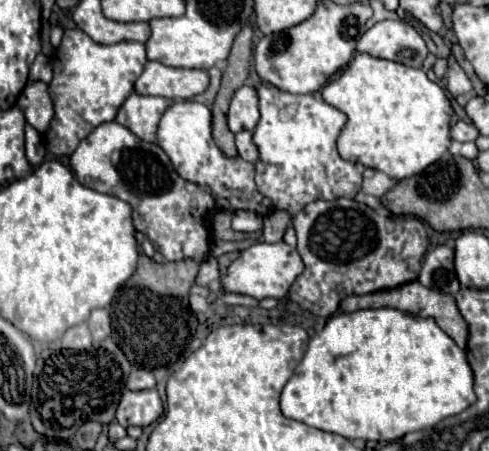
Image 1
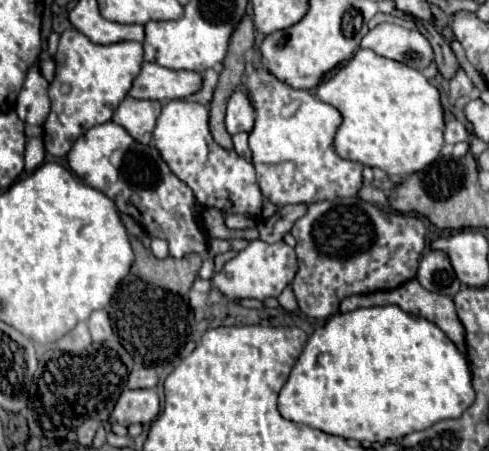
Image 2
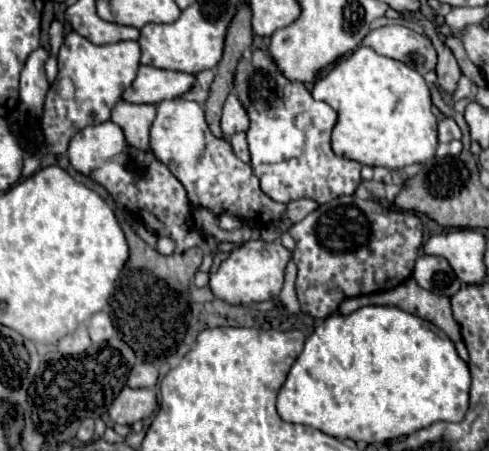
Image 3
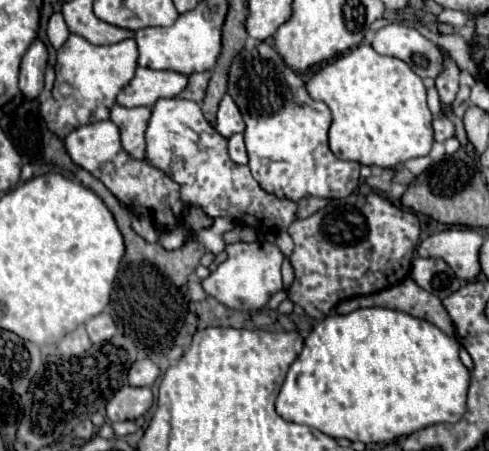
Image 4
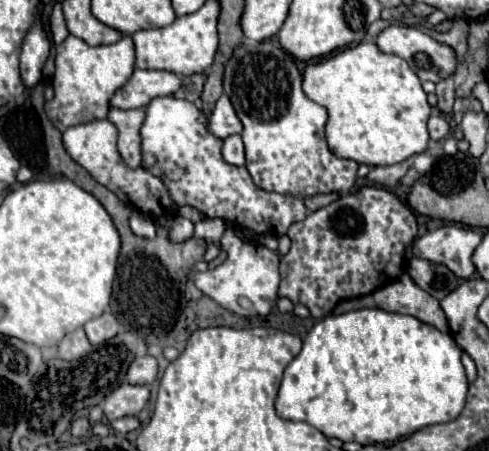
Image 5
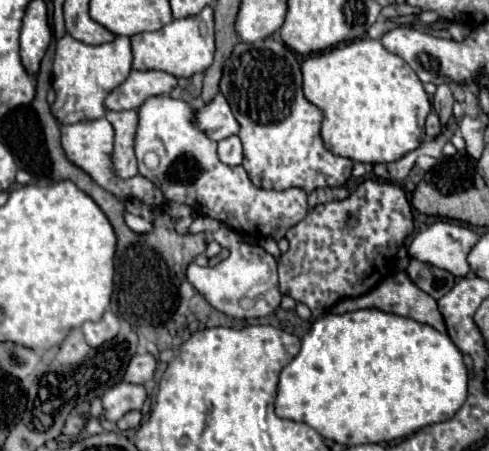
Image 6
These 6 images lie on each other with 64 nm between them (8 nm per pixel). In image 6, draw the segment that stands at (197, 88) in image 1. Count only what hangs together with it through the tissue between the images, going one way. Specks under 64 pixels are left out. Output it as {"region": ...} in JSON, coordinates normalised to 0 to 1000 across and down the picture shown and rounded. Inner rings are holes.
{"region":[[[270,155],[270,164],[258,173],[254,186],[245,186],[241,195],[233,195],[213,231],[221,244],[282,244],[286,231],[294,231],[294,222],[311,217],[311,213],[327,213],[327,208],[348,208],[352,195],[360,191],[360,169],[344,164],[344,160],[319,160],[319,155],[303,155],[303,160],[286,160],[286,155]]]}

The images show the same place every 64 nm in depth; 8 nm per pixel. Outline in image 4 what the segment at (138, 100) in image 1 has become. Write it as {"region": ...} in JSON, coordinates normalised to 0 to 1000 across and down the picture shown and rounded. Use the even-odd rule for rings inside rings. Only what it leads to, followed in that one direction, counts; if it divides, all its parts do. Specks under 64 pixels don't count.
{"region":[[[237,231],[225,244],[225,266],[245,284],[245,297],[249,297],[249,324],[274,350],[294,350],[299,346],[294,293],[299,293],[307,253],[311,248],[299,235],[254,239],[254,235]]]}

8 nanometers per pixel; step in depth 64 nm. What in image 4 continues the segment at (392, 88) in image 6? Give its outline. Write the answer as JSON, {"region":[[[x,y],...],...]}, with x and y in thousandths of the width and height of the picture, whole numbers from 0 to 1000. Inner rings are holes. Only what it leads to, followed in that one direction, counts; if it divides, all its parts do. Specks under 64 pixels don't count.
{"region":[[[740,98],[650,155],[626,200],[679,244],[675,328],[699,355],[810,373],[883,333],[883,248],[871,235],[863,173],[830,137],[773,120],[757,98]]]}

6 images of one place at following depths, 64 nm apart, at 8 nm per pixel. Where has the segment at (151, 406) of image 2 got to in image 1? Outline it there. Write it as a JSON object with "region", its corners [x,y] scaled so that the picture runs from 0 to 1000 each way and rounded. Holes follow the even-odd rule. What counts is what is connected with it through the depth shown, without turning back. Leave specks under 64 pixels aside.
{"region":[[[254,865],[254,878],[237,909],[237,931],[262,949],[262,945],[307,945],[331,922],[331,887],[319,865]]]}

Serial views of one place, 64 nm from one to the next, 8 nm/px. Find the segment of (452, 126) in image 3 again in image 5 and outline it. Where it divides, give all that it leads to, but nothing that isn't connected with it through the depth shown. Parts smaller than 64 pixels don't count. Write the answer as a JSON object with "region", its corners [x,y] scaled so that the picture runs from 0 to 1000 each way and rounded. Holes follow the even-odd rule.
{"region":[[[888,248],[875,266],[875,293],[879,293],[879,306],[883,310],[904,310],[916,293],[920,293],[920,271],[912,257]]]}

